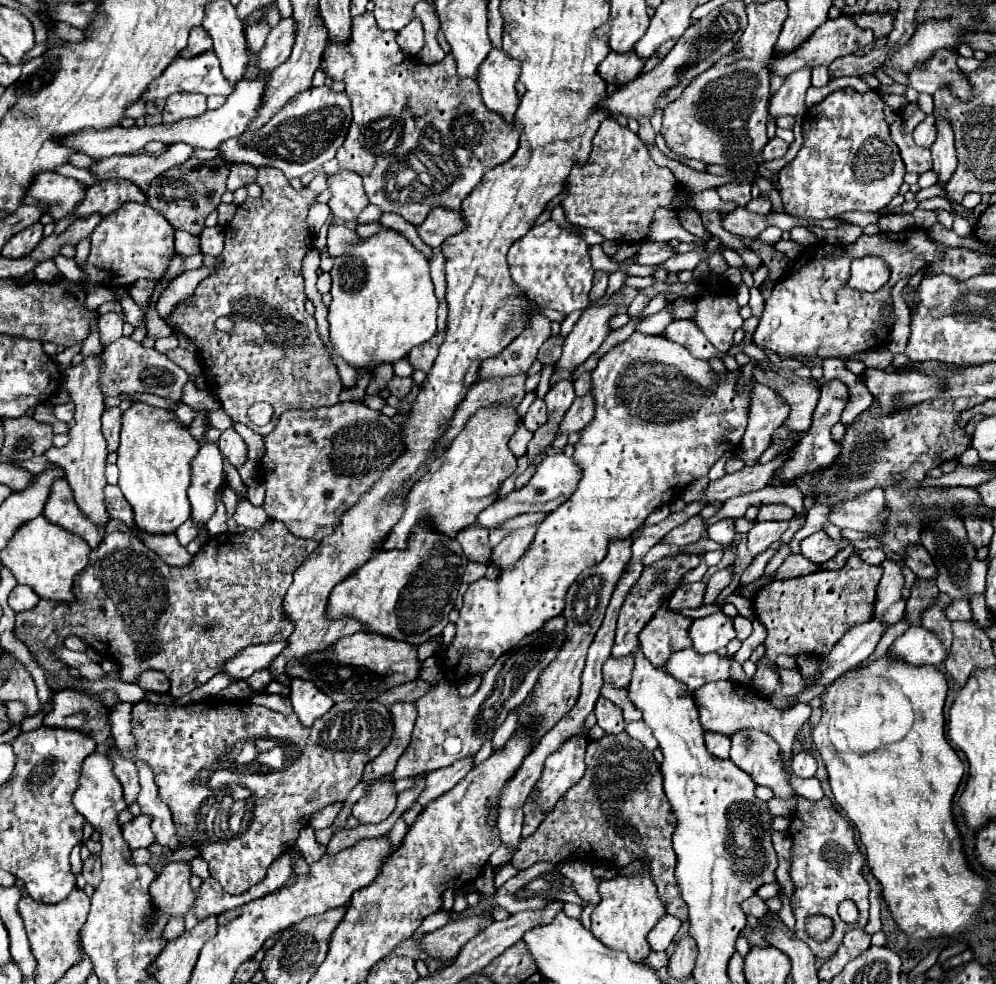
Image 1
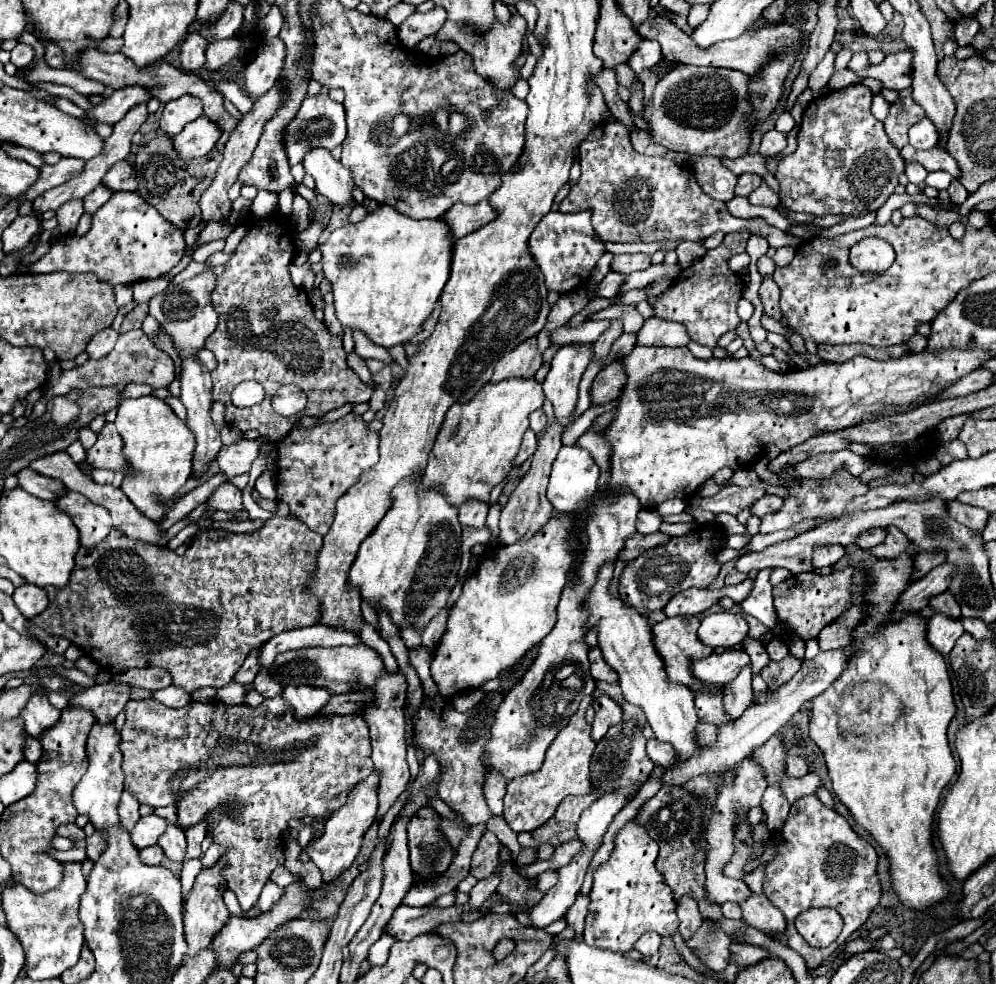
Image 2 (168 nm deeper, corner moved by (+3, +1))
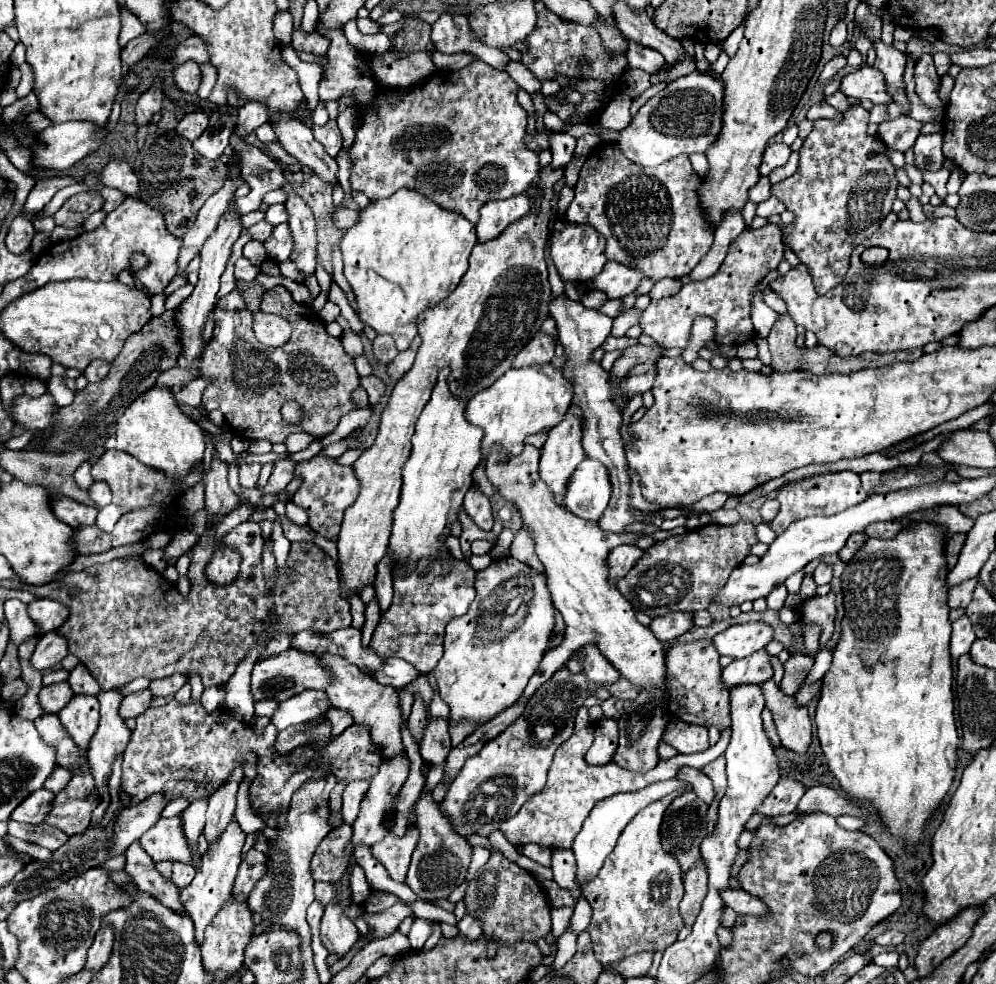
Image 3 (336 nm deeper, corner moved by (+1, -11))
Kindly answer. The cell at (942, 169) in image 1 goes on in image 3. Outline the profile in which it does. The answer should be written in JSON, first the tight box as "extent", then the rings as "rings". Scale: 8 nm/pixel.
{"extent":[914,55,942,107],"rings":[[[922,55],[922,57],[916,61],[914,81],[916,81],[916,93],[918,93],[918,97],[920,97],[926,105],[930,105],[930,107],[940,107],[940,105],[942,105],[942,101],[940,101],[940,97],[938,97],[940,79],[938,79],[938,75],[936,75],[932,55]]]}

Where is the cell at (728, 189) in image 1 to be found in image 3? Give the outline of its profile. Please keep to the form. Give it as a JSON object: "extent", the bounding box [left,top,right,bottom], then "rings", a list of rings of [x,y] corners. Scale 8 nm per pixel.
{"extent":[750,177,770,203],"rings":[[[760,177],[760,181],[750,189],[750,201],[754,201],[754,203],[762,203],[762,201],[766,201],[768,197],[770,197],[770,181],[768,181],[768,177]]]}

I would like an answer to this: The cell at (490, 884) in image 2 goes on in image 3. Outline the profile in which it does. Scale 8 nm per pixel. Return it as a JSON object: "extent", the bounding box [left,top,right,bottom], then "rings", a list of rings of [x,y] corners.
{"extent":[456,915,482,941],"rings":[[[464,915],[464,919],[462,919],[456,927],[458,927],[460,935],[462,935],[464,939],[468,939],[468,941],[476,941],[476,939],[482,935],[480,923],[478,923],[472,915]]]}

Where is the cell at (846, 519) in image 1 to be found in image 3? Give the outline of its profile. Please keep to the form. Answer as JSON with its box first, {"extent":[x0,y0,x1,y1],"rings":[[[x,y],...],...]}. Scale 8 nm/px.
{"extent":[772,471,868,535],"rings":[[[836,471],[836,473],[822,473],[822,475],[812,475],[804,477],[800,481],[786,483],[778,491],[778,501],[780,501],[780,511],[772,521],[772,529],[776,535],[786,531],[786,527],[798,519],[812,517],[812,515],[836,515],[852,505],[862,503],[868,497],[868,493],[860,485],[860,477],[854,471]]]}

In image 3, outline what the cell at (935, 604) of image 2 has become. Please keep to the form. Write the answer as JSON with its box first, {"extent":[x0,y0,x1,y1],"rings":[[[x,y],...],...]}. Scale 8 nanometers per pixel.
{"extent":[948,577,978,609],"rings":[[[978,577],[974,579],[968,579],[956,587],[950,587],[950,593],[948,593],[948,605],[950,609],[958,609],[958,607],[966,607],[970,601],[972,601],[972,593],[978,585]]]}

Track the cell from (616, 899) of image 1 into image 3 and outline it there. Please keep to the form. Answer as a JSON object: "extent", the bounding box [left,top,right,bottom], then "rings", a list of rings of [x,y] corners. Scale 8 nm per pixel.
{"extent":[582,793,684,965],"rings":[[[672,793],[656,803],[650,803],[642,811],[636,813],[636,817],[624,827],[618,845],[614,851],[606,857],[602,869],[596,873],[596,877],[582,885],[582,895],[592,907],[592,923],[588,927],[588,933],[592,937],[596,959],[602,965],[610,965],[616,961],[622,961],[624,957],[630,957],[640,951],[664,951],[668,945],[672,945],[678,937],[678,931],[684,927],[684,919],[680,917],[680,899],[684,895],[682,887],[682,869],[674,855],[668,855],[660,845],[660,825],[664,819],[664,811],[670,807],[672,799],[680,793]]]}

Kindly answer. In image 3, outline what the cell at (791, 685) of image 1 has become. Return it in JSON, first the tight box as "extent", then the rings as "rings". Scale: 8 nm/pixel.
{"extent":[780,651,814,695],"rings":[[[798,651],[796,655],[792,655],[786,663],[784,663],[784,679],[780,683],[780,689],[786,691],[786,695],[796,695],[798,687],[802,685],[802,681],[806,679],[806,675],[810,673],[814,663],[814,657]]]}

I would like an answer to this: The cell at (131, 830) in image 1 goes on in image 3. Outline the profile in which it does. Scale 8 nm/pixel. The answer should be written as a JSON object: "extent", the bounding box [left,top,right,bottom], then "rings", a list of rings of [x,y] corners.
{"extent":[140,815,192,863],"rings":[[[174,815],[170,819],[160,819],[152,829],[148,829],[140,839],[142,849],[158,861],[180,861],[192,863],[192,847],[184,835],[182,815]]]}

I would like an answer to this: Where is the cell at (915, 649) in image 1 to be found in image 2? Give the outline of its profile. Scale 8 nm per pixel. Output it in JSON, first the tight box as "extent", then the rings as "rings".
{"extent":[926,615,964,657],"rings":[[[934,615],[926,623],[926,641],[944,657],[952,651],[956,639],[964,633],[958,619],[948,619],[946,615]]]}

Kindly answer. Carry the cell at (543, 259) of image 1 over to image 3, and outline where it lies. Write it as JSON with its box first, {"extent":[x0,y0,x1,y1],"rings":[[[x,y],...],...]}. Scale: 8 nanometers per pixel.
{"extent":[550,219,606,281],"rings":[[[560,219],[554,225],[554,233],[550,239],[550,255],[564,281],[594,279],[594,275],[598,275],[606,263],[604,247],[606,247],[606,239],[590,225],[574,225],[574,223],[566,223]]]}

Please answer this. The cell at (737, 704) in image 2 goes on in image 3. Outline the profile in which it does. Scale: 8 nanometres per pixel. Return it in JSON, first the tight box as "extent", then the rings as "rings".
{"extent":[500,707,730,849],"rings":[[[580,707],[576,713],[576,727],[574,733],[568,741],[564,741],[556,755],[554,755],[554,763],[548,771],[548,783],[544,787],[544,791],[540,791],[538,795],[534,795],[528,803],[522,805],[522,809],[508,821],[504,821],[500,825],[500,831],[504,833],[504,837],[512,843],[512,845],[526,845],[526,843],[538,843],[544,847],[556,847],[556,849],[570,849],[574,837],[578,835],[584,819],[590,815],[592,807],[614,795],[620,791],[638,791],[644,789],[650,783],[656,781],[666,781],[666,779],[674,779],[678,775],[678,771],[682,767],[696,767],[702,769],[706,763],[714,761],[716,757],[720,757],[726,747],[728,747],[728,739],[730,735],[722,735],[720,741],[710,747],[704,753],[696,753],[696,755],[676,755],[672,759],[660,759],[658,765],[646,773],[636,773],[636,771],[628,771],[616,763],[608,763],[602,767],[592,767],[584,761],[586,749],[590,749],[594,739],[594,723],[588,719],[588,709]]]}

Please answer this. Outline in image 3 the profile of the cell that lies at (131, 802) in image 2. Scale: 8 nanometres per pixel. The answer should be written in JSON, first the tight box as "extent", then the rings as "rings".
{"extent":[126,843,186,915],"rings":[[[132,843],[126,851],[126,873],[134,879],[136,887],[148,895],[152,895],[154,899],[158,899],[164,907],[172,909],[174,913],[184,915],[186,909],[182,905],[182,899],[178,895],[178,889],[174,887],[174,883],[170,879],[164,879],[162,875],[158,875],[158,871],[154,869],[154,861],[146,855],[146,851],[142,851],[140,843]]]}

